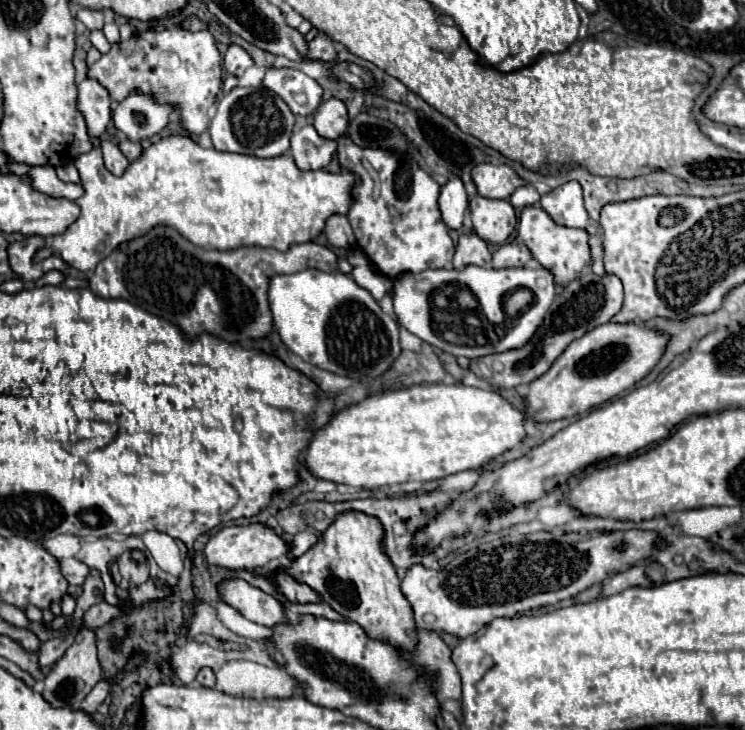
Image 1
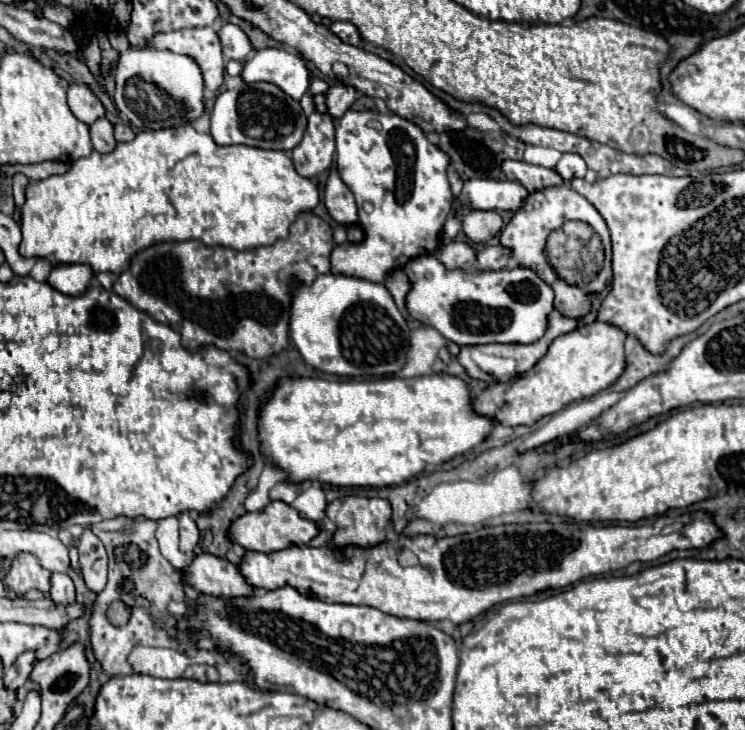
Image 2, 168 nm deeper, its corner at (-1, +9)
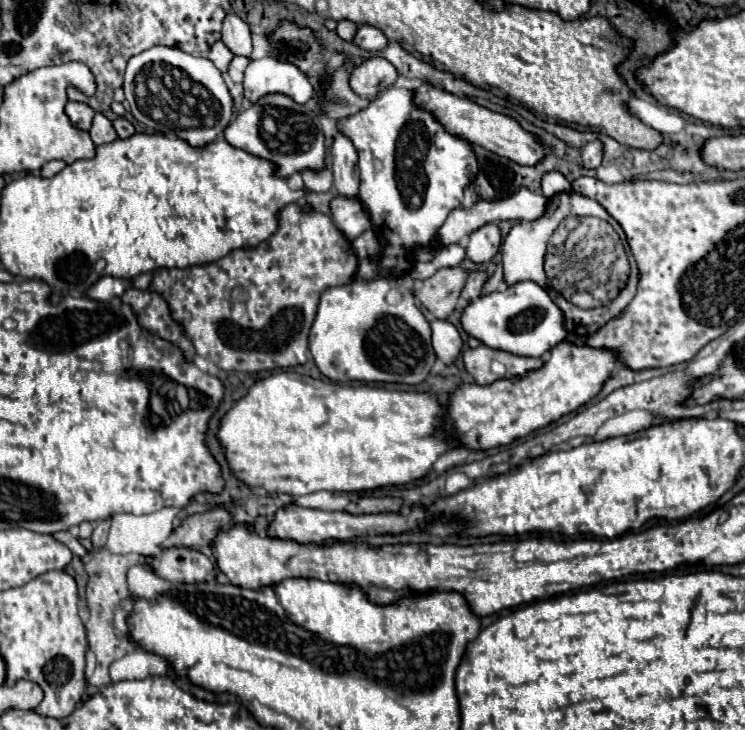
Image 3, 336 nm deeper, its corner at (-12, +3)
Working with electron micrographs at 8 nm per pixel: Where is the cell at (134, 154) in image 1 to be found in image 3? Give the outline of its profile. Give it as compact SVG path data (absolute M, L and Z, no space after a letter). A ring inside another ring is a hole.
M118 118L118 120L114 120L112 124L114 124L116 132L118 132L118 138L122 138L122 140L126 140L126 138L130 138L130 136L134 136L134 134L136 134L134 126L132 126L126 118Z

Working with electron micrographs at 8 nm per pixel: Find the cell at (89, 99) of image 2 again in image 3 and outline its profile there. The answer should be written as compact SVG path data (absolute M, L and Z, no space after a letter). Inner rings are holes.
M68 102L66 104L66 114L76 124L76 128L90 130L92 118L94 118L96 112L88 104L84 104L84 102Z

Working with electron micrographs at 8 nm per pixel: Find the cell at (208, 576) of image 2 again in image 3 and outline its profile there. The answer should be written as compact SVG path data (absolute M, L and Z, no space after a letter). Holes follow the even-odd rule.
M168 548L162 556L148 558L152 570L168 582L212 582L216 562L198 550Z

